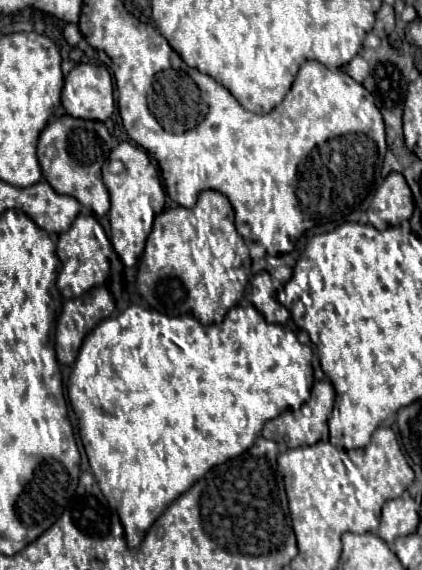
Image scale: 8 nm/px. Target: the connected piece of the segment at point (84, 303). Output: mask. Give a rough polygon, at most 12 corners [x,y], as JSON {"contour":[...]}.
{"contour":[[106,288],[66,300],[56,324],[56,356],[72,366],[82,340],[111,316]]}

